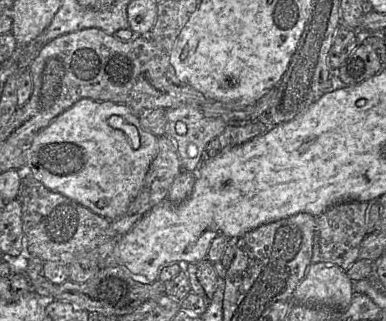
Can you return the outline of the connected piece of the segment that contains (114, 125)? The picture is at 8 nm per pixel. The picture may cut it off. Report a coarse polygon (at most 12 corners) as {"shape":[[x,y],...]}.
{"shape":[[82,98],[17,170],[114,221],[158,138],[128,106]]}

